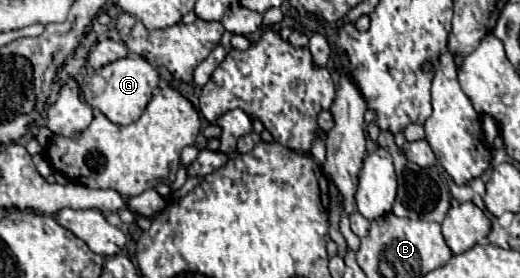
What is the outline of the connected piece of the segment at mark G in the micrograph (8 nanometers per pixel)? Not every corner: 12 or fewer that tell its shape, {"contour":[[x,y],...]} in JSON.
{"contour":[[140,56],[96,74],[102,94],[84,102],[114,124],[136,122],[158,86],[158,70]]}

